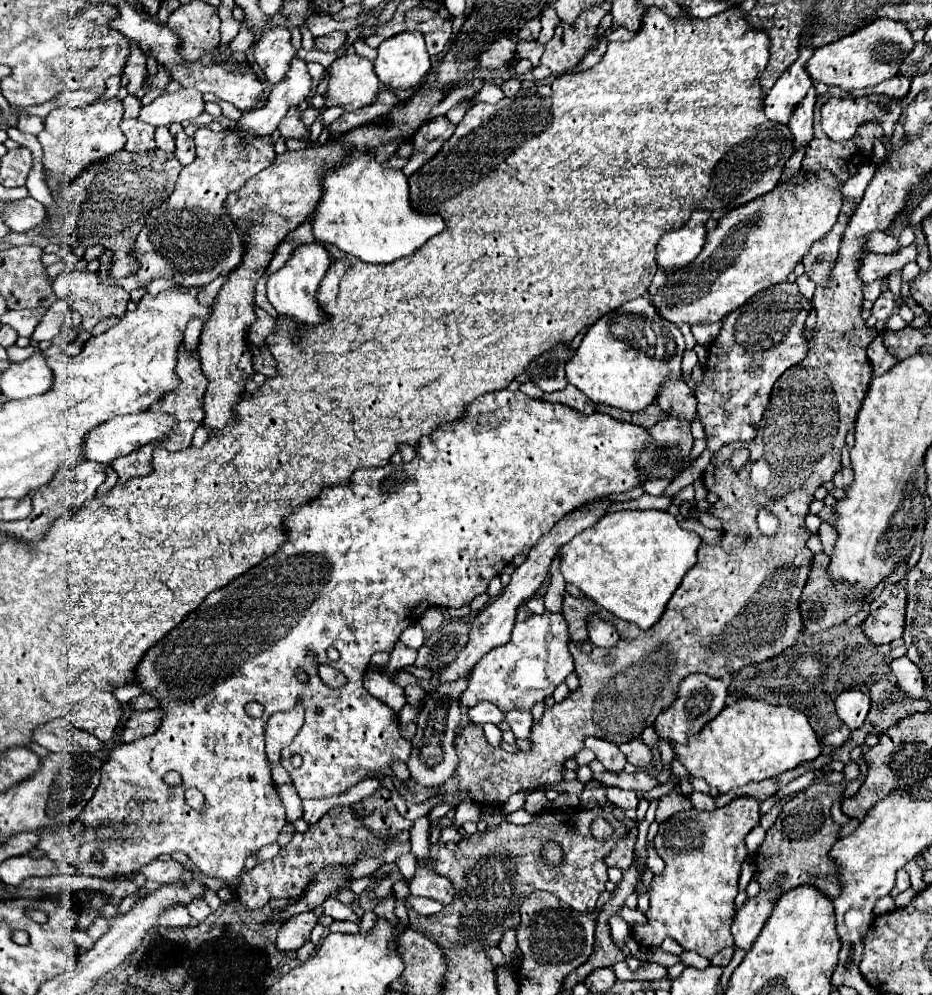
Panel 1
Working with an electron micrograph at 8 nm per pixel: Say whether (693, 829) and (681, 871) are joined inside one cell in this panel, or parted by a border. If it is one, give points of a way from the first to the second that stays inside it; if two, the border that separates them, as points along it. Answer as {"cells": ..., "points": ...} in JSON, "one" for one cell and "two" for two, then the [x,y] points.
{"cells":"one","points":[[688,850]]}

